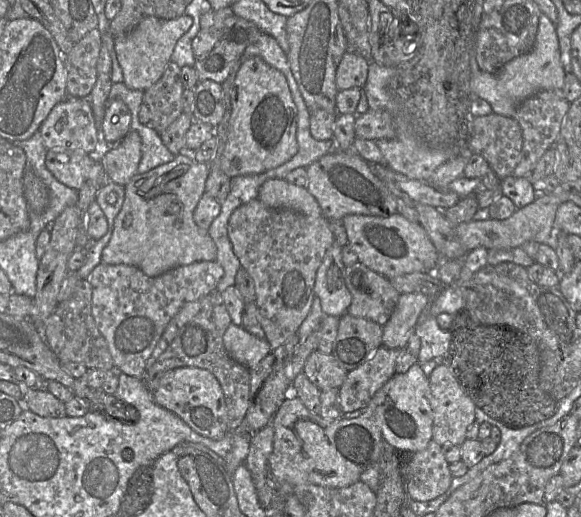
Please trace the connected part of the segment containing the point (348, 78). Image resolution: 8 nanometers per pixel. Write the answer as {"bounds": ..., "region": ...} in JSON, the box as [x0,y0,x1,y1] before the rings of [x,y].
{"bounds":[336,51,369,88],"region":[[[346,51],[336,69],[337,88],[362,88],[367,80],[368,67],[369,60],[355,51]]]}

